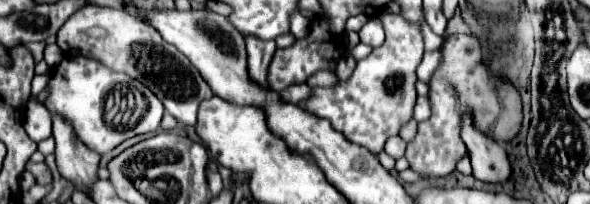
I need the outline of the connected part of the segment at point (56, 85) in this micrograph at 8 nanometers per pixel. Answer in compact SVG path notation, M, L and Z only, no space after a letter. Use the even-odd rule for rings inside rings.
M70 56L70 58L64 58L58 66L54 66L50 70L50 80L46 84L46 90L48 90L48 96L44 100L44 106L48 108L50 114L60 114L64 120L72 122L72 130L76 134L76 138L80 142L84 142L90 150L98 152L98 154L106 154L110 150L114 150L118 144L122 144L124 140L136 136L136 134L148 134L148 132L154 132L158 126L160 126L160 120L162 120L162 112L164 112L164 106L162 102L146 88L142 86L140 82L124 76L120 72L114 72L114 70L108 70L106 66L102 66L100 62L92 60L92 58L86 58L86 56ZM116 84L132 84L138 88L138 92L144 96L146 100L146 110L144 114L138 118L136 126L130 128L130 130L114 130L112 126L108 126L104 122L104 102L106 102L106 96L108 92L116 86Z

